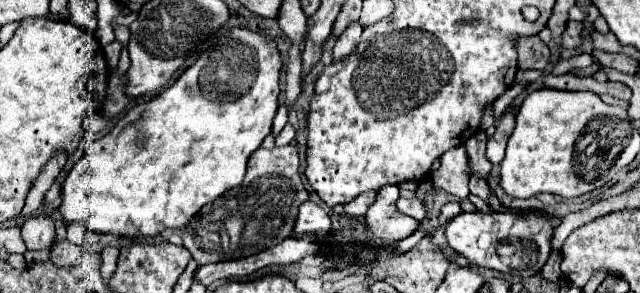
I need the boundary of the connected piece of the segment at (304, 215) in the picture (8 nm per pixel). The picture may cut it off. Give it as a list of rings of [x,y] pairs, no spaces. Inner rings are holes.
[[[306,202],[300,206],[296,224],[294,224],[294,234],[302,236],[302,234],[314,234],[314,232],[328,232],[330,230],[330,216],[318,208],[314,202]]]

